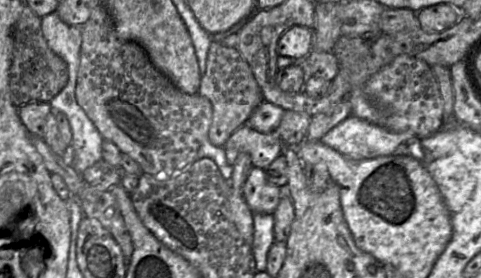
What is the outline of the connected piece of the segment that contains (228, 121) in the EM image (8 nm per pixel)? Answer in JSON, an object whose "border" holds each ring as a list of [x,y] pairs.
{"border":[[[212,41],[208,49],[206,68],[201,77],[198,94],[206,97],[212,104],[213,116],[208,139],[216,147],[224,147],[230,136],[245,124],[264,101],[253,72],[241,53],[218,41]]]}

